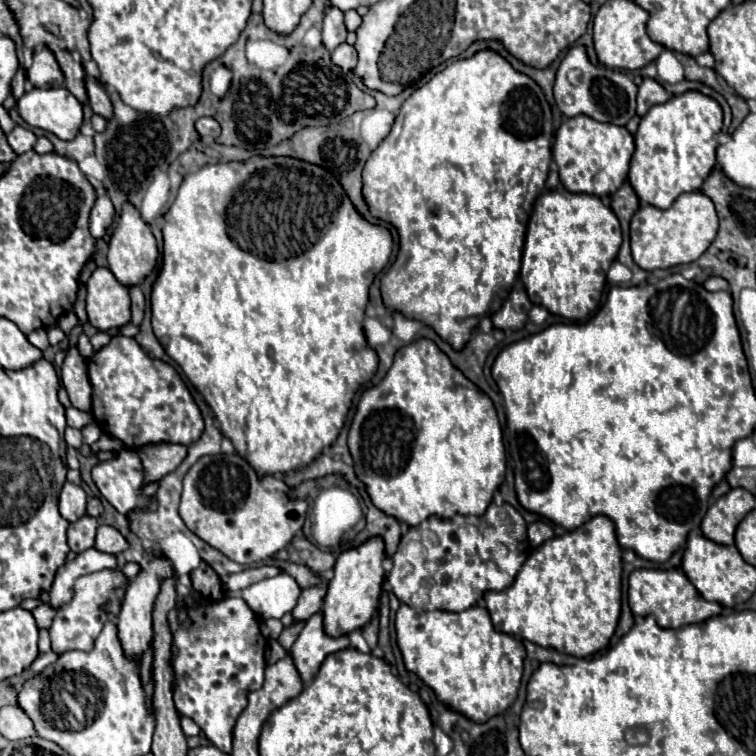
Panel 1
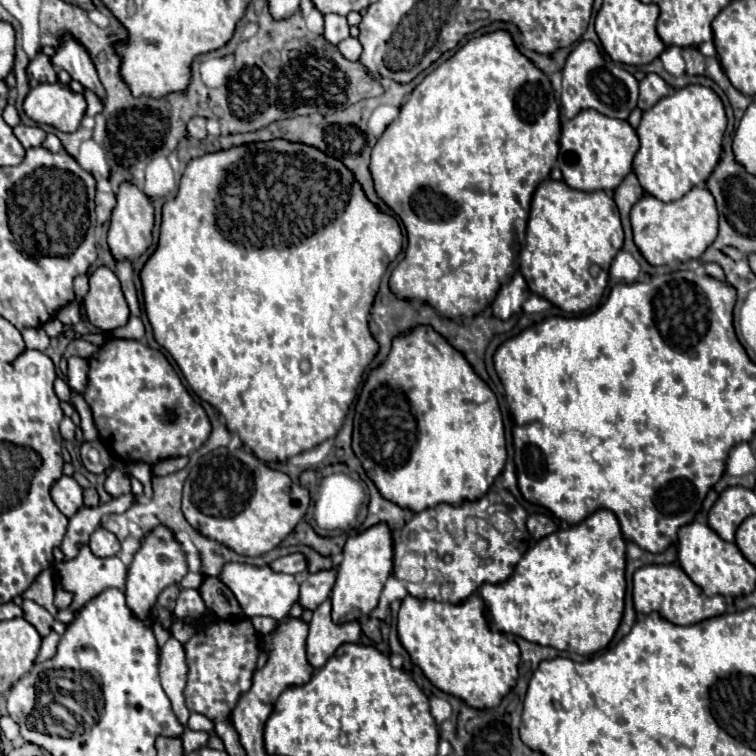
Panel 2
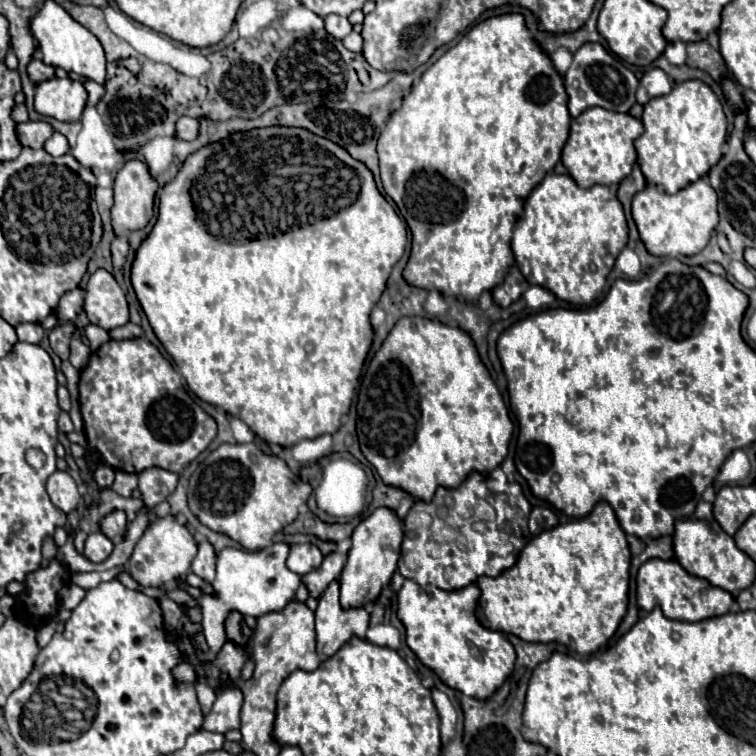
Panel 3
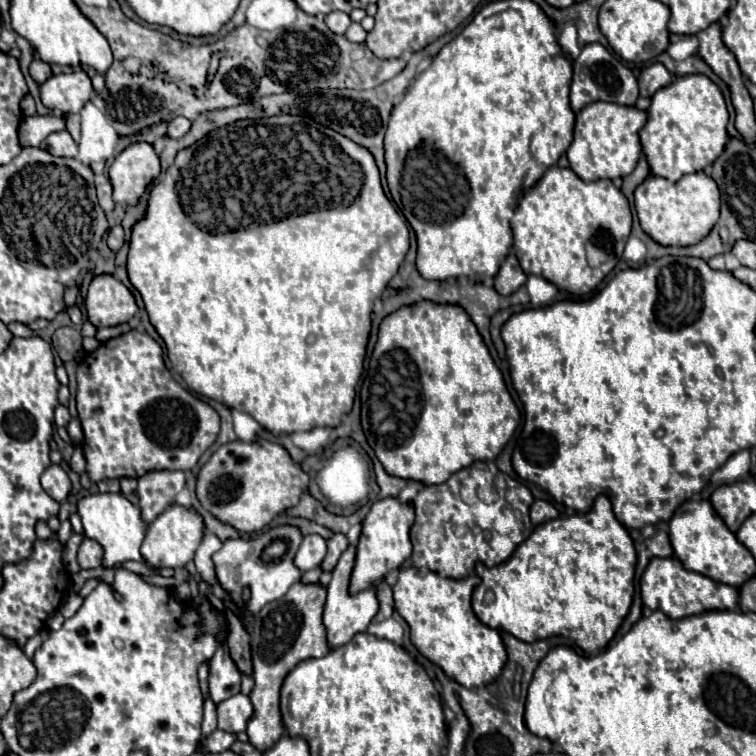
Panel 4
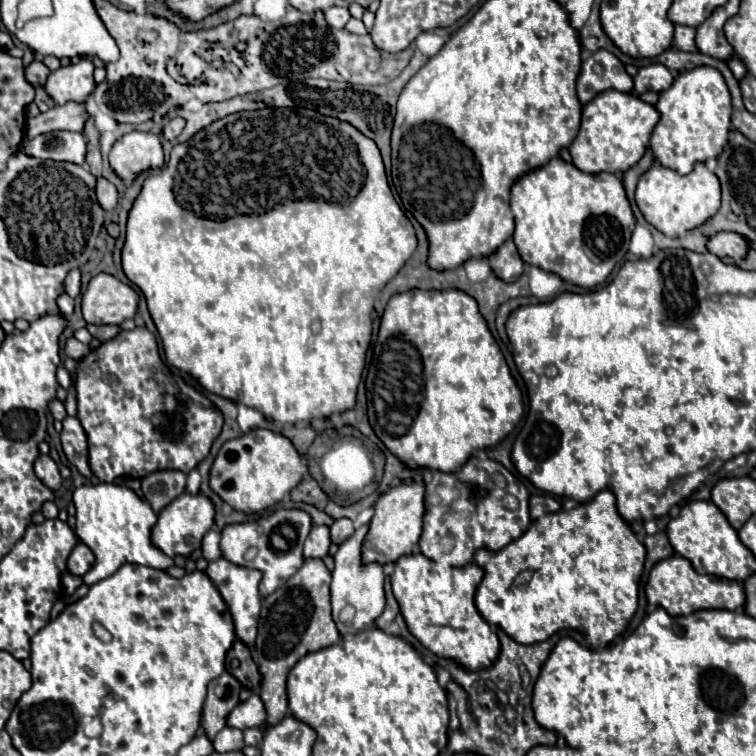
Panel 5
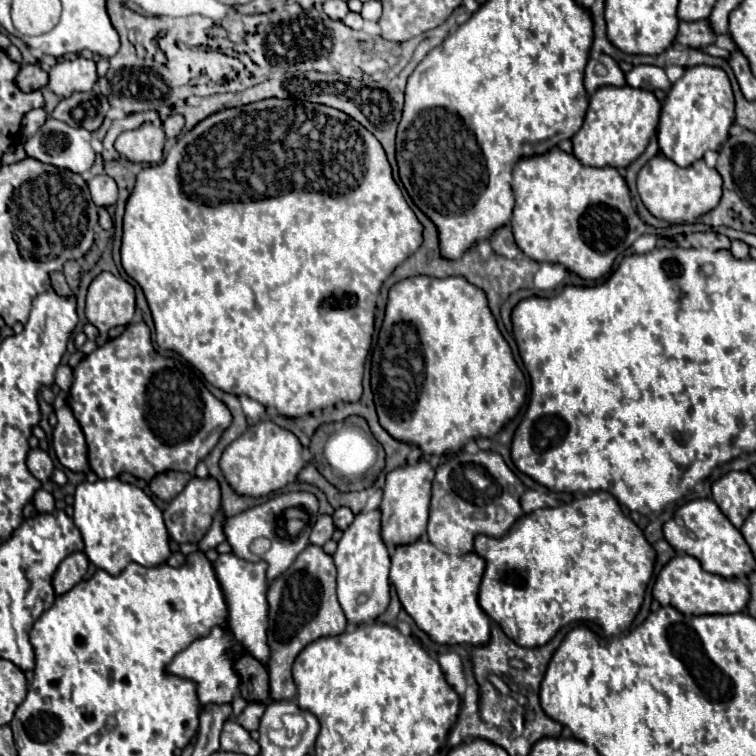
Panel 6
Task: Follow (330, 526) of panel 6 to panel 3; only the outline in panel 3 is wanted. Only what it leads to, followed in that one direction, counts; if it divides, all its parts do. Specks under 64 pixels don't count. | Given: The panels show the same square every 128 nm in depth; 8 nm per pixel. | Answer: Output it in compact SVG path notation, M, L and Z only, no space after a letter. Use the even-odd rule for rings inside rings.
M306 542L306 544L296 544L296 546L292 546L292 550L290 550L290 556L288 556L288 560L286 560L286 566L288 566L292 572L304 576L304 574L312 572L314 568L318 568L318 566L322 564L322 558L324 558L324 556L322 556L322 552L320 552L320 548L318 548L316 544L310 544L310 542Z

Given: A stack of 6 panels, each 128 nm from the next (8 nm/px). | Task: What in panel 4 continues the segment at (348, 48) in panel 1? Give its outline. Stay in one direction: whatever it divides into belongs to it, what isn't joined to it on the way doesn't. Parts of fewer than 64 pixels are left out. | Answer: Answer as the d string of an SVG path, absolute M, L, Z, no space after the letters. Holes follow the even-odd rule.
M352 22L350 28L346 30L346 38L348 38L350 42L364 42L366 30L360 26L360 22Z

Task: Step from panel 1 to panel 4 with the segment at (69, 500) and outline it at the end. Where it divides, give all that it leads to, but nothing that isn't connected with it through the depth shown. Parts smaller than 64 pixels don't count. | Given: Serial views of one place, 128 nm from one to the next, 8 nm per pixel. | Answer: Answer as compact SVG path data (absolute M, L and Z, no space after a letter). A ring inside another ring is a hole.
M50 464L44 474L42 474L42 488L58 502L64 502L68 492L70 492L70 478L68 474L58 466L58 464Z

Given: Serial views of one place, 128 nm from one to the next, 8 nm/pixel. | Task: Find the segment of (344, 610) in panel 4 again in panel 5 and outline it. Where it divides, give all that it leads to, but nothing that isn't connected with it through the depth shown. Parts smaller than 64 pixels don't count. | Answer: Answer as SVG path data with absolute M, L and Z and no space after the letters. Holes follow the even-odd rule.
M368 524L360 526L348 540L344 540L344 544L340 544L340 548L334 556L336 566L334 566L334 572L332 572L330 594L332 594L332 616L334 616L334 622L340 630L340 634L354 634L354 632L366 628L368 624L372 624L384 612L384 606L386 606L384 566L380 562L370 562L370 564L362 562L362 544L364 544L366 532L368 532ZM346 604L356 608L356 614L354 614L354 618L348 626L344 626L344 622L340 620L340 610Z

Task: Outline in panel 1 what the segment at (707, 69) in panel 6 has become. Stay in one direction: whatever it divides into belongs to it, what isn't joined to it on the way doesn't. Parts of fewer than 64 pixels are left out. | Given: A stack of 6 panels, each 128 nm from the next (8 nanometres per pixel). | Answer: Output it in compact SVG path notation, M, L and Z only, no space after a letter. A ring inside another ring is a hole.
M688 90L680 96L672 96L664 104L652 106L646 116L642 116L638 132L634 134L636 152L628 172L628 180L638 198L656 208L670 208L680 194L700 190L700 184L716 166L716 136L720 130L722 108L714 98L702 92Z

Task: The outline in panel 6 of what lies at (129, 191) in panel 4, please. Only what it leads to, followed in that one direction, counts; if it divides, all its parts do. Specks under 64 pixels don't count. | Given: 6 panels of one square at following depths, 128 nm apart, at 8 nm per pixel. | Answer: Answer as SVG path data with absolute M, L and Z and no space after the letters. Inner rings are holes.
M146 122L136 130L122 132L114 146L120 152L120 156L126 156L132 162L158 164L162 160L164 142L164 130L160 126L154 126L152 122Z

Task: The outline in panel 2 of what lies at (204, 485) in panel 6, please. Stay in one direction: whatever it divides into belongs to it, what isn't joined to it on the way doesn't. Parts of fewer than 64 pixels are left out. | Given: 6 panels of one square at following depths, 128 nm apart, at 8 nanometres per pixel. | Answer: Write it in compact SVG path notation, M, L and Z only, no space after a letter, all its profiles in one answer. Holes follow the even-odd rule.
M156 526L152 532L148 532L142 540L142 546L132 558L132 564L128 568L128 582L126 582L126 604L136 616L148 616L150 608L154 606L158 594L174 584L180 582L188 572L188 562L182 546L166 526Z

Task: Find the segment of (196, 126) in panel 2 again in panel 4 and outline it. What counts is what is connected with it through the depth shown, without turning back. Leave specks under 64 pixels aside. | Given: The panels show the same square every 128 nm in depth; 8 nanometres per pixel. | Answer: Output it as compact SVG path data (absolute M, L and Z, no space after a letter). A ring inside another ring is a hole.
M178 116L178 118L174 118L170 124L168 124L168 136L170 138L182 138L188 130L190 130L190 120L188 118L184 118L184 116Z

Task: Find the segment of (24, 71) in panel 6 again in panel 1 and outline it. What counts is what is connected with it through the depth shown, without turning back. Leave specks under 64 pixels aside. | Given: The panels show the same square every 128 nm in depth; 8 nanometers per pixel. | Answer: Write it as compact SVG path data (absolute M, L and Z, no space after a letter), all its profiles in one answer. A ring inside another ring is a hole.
M40 48L34 52L34 62L28 68L28 80L36 88L56 88L62 86L62 72L54 54L48 48Z

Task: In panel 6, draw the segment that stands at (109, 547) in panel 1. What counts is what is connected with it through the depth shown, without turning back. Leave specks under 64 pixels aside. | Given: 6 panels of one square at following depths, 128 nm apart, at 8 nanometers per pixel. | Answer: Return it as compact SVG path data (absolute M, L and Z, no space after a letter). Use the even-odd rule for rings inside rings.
M82 552L70 554L66 560L62 560L62 564L58 566L54 578L52 578L52 586L56 590L56 594L64 594L68 592L74 584L78 584L80 580L84 580L88 572L88 558Z

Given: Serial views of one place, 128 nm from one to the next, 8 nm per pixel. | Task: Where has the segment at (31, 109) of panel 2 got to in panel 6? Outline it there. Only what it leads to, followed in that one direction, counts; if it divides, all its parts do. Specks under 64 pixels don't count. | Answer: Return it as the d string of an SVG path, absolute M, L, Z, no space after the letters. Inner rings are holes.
M72 56L60 60L56 66L48 70L48 76L50 76L48 86L52 88L54 94L62 98L70 96L72 92L92 90L94 82L98 80L96 62L84 56Z

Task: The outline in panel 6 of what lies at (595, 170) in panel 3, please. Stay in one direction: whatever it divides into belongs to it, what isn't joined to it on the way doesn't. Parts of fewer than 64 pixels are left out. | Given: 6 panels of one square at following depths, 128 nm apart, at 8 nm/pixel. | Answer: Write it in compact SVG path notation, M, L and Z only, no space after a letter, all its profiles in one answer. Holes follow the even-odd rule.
M602 86L590 96L590 106L584 126L572 136L574 156L584 166L614 166L626 168L648 146L656 132L660 116L660 102L656 96L642 88L632 86Z

